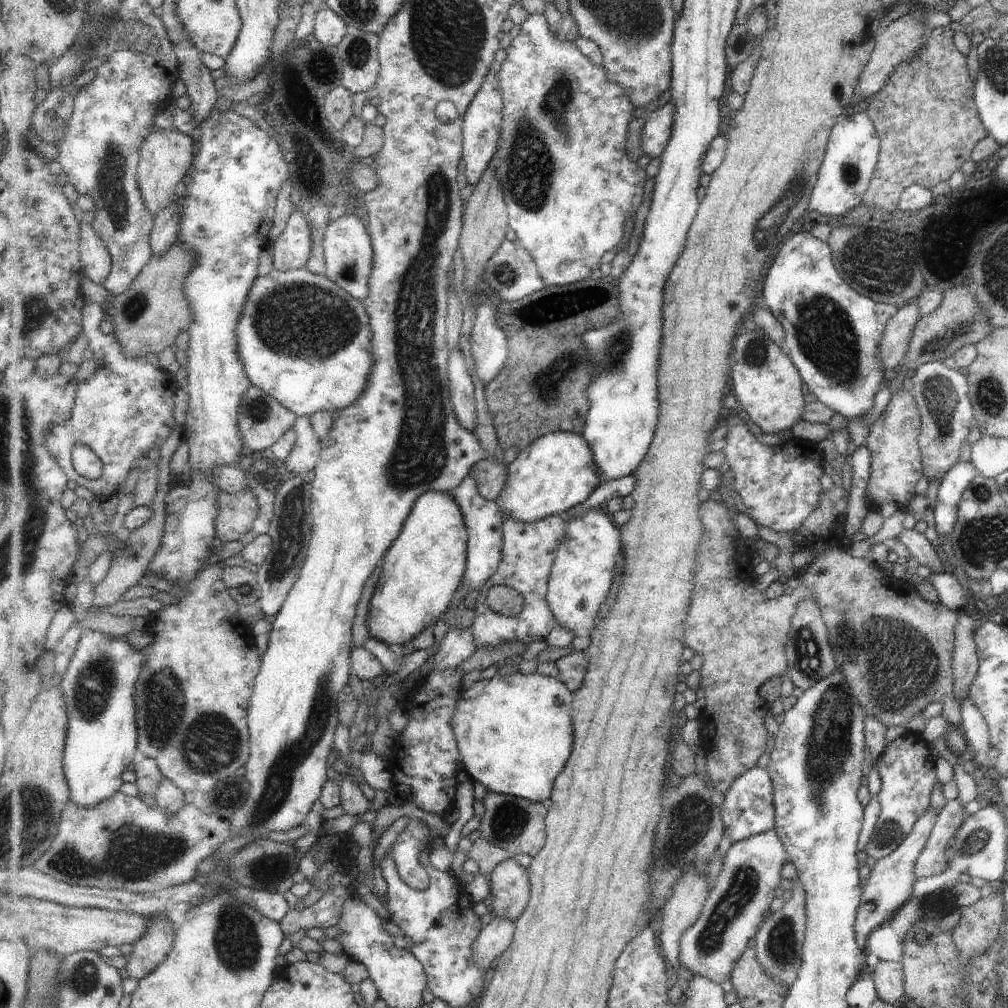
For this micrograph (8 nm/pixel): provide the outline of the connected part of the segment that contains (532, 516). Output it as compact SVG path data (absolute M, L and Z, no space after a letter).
M559 431L541 436L507 467L506 488L498 502L507 516L526 523L561 514L585 502L602 483L594 452L580 433Z

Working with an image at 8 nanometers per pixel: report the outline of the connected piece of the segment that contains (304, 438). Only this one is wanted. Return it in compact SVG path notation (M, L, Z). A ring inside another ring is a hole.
M297 417L294 431L298 434L298 439L285 464L286 468L295 476L303 476L317 466L322 440L317 438L312 420L309 417Z

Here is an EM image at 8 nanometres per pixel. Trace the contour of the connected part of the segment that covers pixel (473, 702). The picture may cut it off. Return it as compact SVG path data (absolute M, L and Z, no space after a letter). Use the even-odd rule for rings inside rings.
M518 672L507 677L479 680L462 691L452 725L465 770L489 792L516 796L536 803L552 797L555 778L573 752L573 707L576 697L558 678Z

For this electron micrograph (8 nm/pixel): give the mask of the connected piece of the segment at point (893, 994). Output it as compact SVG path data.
M879 962L873 973L873 985L877 998L888 1005L896 1007L896 1003L903 994L903 976L901 963Z

